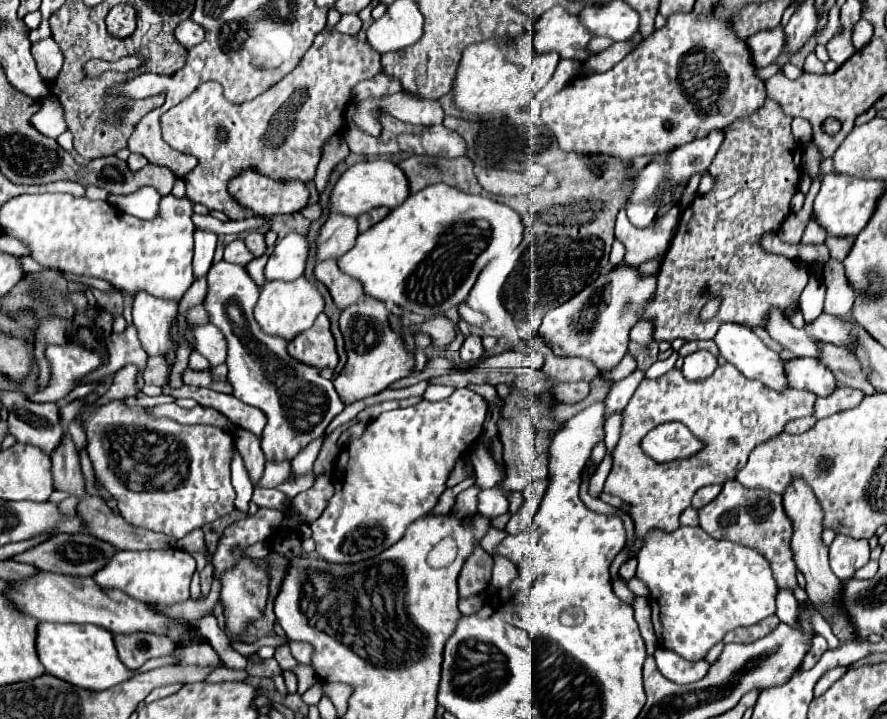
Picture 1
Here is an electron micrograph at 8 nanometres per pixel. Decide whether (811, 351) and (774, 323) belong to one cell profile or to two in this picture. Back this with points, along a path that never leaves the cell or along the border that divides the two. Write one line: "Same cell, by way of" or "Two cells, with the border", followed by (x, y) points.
Same cell, by way of (795, 336)

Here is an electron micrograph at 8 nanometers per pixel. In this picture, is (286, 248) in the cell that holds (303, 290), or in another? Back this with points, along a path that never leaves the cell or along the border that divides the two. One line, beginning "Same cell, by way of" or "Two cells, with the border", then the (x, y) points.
Two cells, with the border (267, 281), (291, 282), (299, 280), (299, 277), (303, 276)

